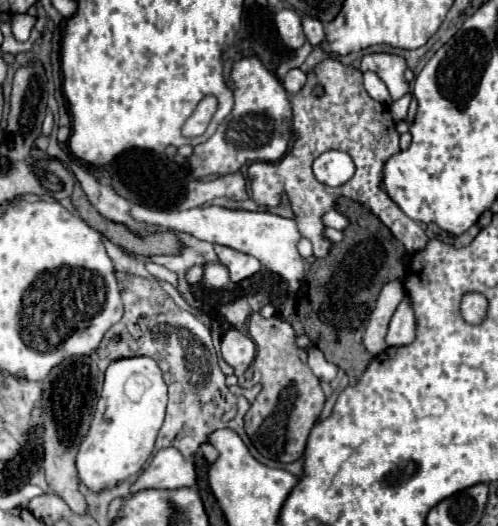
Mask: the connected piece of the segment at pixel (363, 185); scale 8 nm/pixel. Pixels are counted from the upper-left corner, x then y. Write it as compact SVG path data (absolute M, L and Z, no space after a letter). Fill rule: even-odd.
M325 58L307 74L307 84L299 94L293 96L291 104L293 130L297 134L297 140L291 152L287 152L281 160L255 162L249 166L253 200L263 206L275 206L281 200L281 192L287 192L299 232L303 238L311 240L313 254L317 258L325 258L329 254L329 248L333 246L333 242L325 236L323 214L329 212L341 196L368 204L371 212L379 216L382 223L405 246L408 254L414 255L423 250L429 242L425 230L420 223L401 212L399 206L379 188L383 164L401 150L399 132L395 130L395 122L389 114L389 108L367 94L363 86L363 72L353 66L345 66L335 58ZM315 86L323 88L321 96L313 94ZM327 150L347 152L355 164L353 178L343 186L331 188L327 184L321 184L311 172L313 160Z

